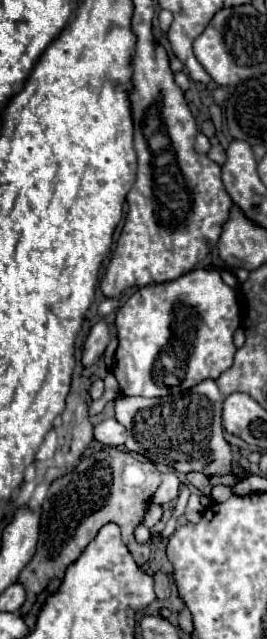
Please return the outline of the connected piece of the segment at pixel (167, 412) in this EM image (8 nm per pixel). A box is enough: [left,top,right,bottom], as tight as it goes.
[115,379,237,475]

